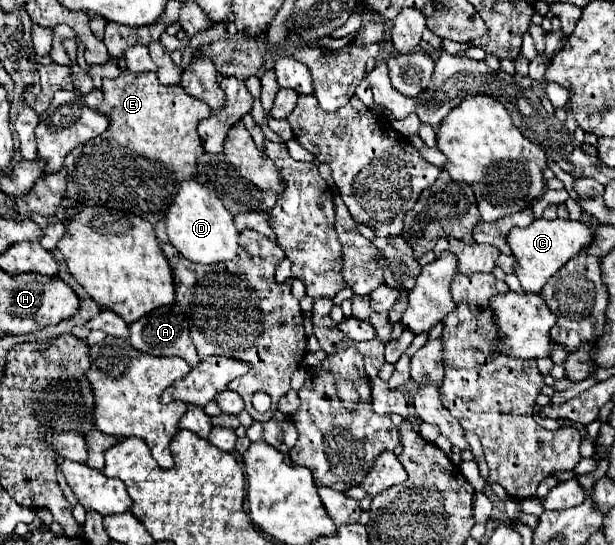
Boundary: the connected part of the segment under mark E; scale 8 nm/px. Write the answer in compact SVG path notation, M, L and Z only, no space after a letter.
M124 70L118 78L104 80L102 92L104 100L96 106L96 110L108 116L110 126L96 140L90 140L88 144L80 144L80 148L74 148L72 158L64 162L68 180L68 192L64 194L64 198L76 200L86 206L106 206L114 210L132 212L148 220L150 224L156 224L164 220L166 210L180 188L180 182L192 178L196 172L198 156L204 154L196 126L200 120L210 116L210 108L208 104L186 94L182 86L162 86L156 74L150 72L134 74L130 70Z

